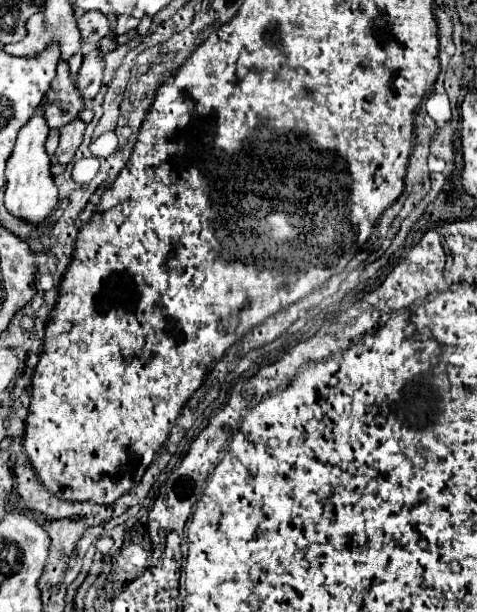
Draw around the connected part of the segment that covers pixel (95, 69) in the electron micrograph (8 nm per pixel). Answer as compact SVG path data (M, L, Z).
M96 47L92 53L84 57L84 63L78 71L80 93L84 93L86 101L94 99L94 95L100 91L102 77L104 77L104 61L102 61L102 51Z

